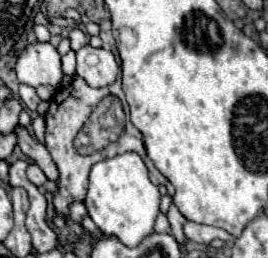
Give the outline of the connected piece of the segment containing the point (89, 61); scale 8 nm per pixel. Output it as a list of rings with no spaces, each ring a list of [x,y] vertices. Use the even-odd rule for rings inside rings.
[[[85,45],[77,51],[77,75],[83,77],[91,87],[111,85],[117,77],[119,65],[109,49],[95,49]]]

